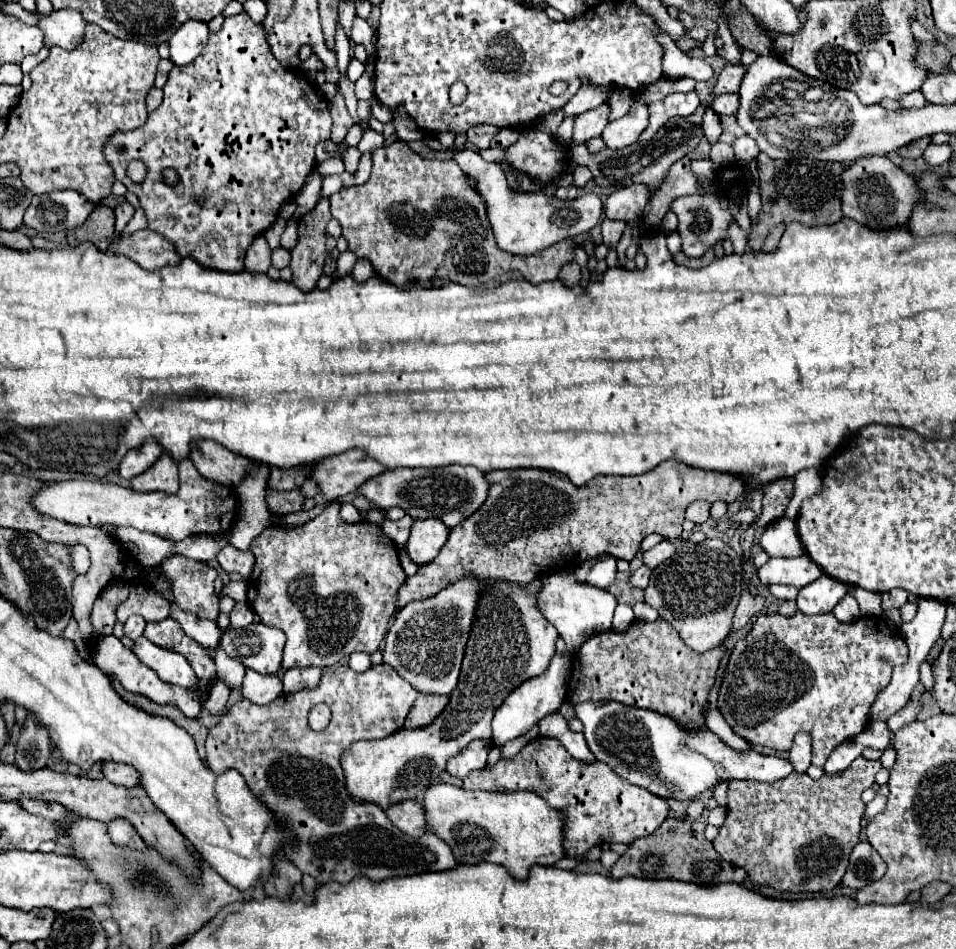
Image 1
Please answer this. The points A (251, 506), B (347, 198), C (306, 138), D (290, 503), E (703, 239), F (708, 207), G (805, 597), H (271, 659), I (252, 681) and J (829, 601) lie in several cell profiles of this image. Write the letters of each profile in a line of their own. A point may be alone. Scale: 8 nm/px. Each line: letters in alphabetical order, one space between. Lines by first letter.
A
B
C
D
E F
G J
H
I

